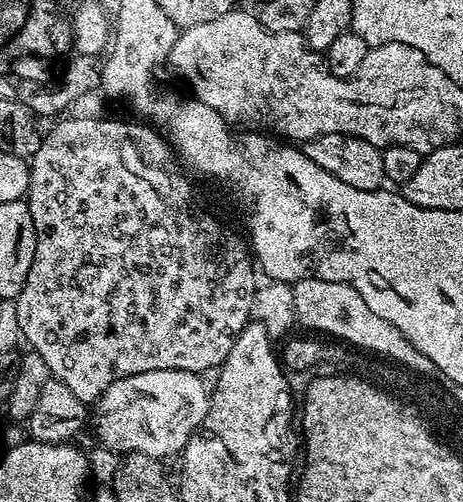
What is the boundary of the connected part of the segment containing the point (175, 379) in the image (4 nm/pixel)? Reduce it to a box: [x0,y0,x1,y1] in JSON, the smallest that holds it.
[96,369,211,460]

